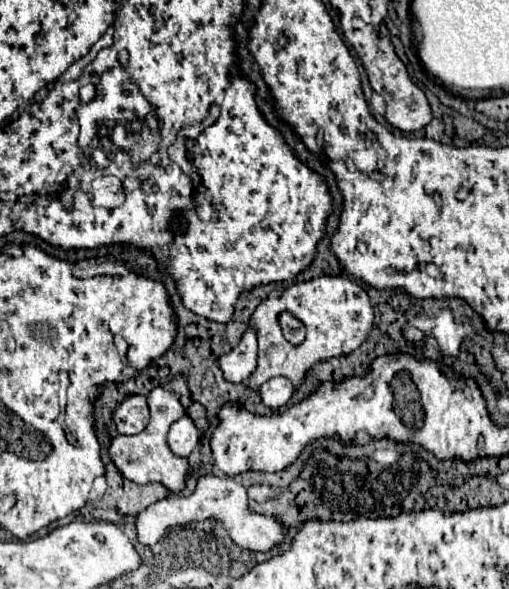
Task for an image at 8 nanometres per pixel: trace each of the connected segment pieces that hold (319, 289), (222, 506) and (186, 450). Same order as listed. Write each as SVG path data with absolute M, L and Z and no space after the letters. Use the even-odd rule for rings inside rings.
M319 276L307 282L297 282L283 290L281 296L265 298L251 316L251 328L257 334L258 359L257 370L249 376L251 388L259 390L263 382L269 378L285 376L293 384L303 380L303 372L315 364L315 360L329 360L331 356L341 356L359 348L359 344L367 338L373 324L373 308L367 292L345 276ZM289 312L306 326L306 337L303 344L293 346L285 340L279 314Z
M207 474L197 480L195 496L187 496L187 498L171 496L163 502L149 506L145 512L141 512L137 516L139 542L145 546L151 546L163 536L163 532L167 528L177 526L177 524L189 524L193 520L207 520L207 518L215 518L215 520L223 522L231 540L237 546L241 546L245 550L253 550L253 552L267 552L269 548L279 544L285 536L285 528L279 524L279 520L275 520L273 516L263 516L263 514L255 514L249 510L247 490L239 482L235 482L229 476L217 478L217 476Z
M181 416L172 424L167 440L175 456L189 456L195 448L199 448L199 430L189 416Z

